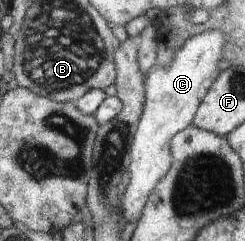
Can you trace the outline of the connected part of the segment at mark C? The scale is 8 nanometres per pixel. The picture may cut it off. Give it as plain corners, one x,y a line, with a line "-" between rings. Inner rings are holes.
204,32
191,37
169,58
169,66
154,66
145,78
145,106
131,143
127,172
130,182
123,187
121,212
125,223
137,223
146,202
159,181
171,166
169,150
172,138
191,125
200,102
218,77
217,64
221,60
227,37
224,32

